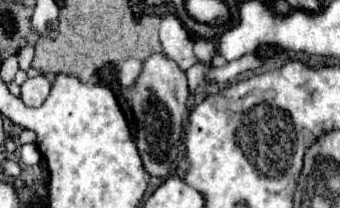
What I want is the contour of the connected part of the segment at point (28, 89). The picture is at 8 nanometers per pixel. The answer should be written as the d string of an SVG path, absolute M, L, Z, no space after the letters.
M43 74L35 78L27 78L21 86L21 100L27 106L41 106L47 100L49 90L51 90L51 82Z

